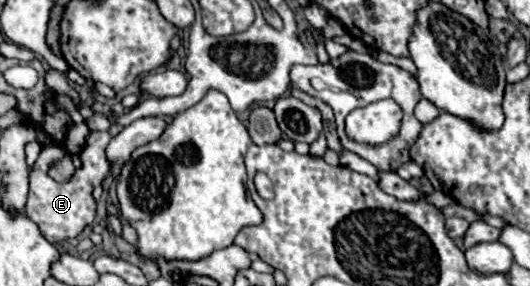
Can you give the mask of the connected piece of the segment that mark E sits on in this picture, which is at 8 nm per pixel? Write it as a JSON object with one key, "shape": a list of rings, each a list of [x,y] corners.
{"shape":[[[112,122],[110,130],[92,132],[86,140],[84,150],[80,152],[84,166],[80,170],[76,170],[76,174],[70,178],[70,182],[64,182],[64,184],[58,184],[48,176],[48,170],[54,166],[54,162],[60,162],[64,156],[62,148],[44,146],[44,150],[40,152],[40,158],[36,160],[34,172],[30,172],[30,192],[28,192],[28,202],[26,202],[26,216],[40,228],[42,236],[50,244],[58,244],[58,242],[76,238],[96,218],[96,200],[92,198],[92,188],[98,186],[110,174],[110,162],[106,158],[106,146],[120,130],[122,130],[122,126]]]}

